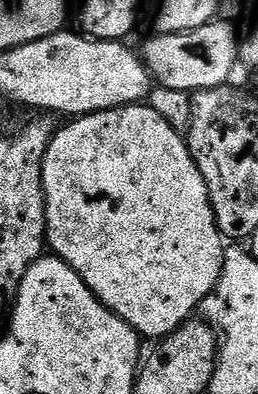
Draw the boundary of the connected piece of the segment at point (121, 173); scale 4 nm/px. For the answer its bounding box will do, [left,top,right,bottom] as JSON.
[42,105,224,341]

